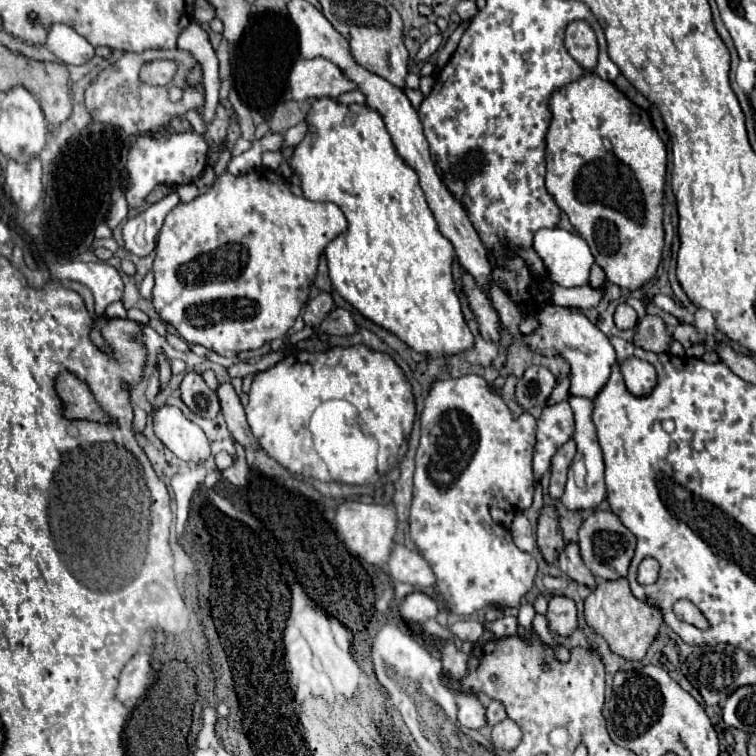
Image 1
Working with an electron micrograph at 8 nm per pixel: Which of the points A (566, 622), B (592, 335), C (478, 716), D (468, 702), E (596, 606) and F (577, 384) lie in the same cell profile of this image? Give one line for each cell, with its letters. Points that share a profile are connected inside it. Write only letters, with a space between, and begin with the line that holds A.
A
B F
C D
E

